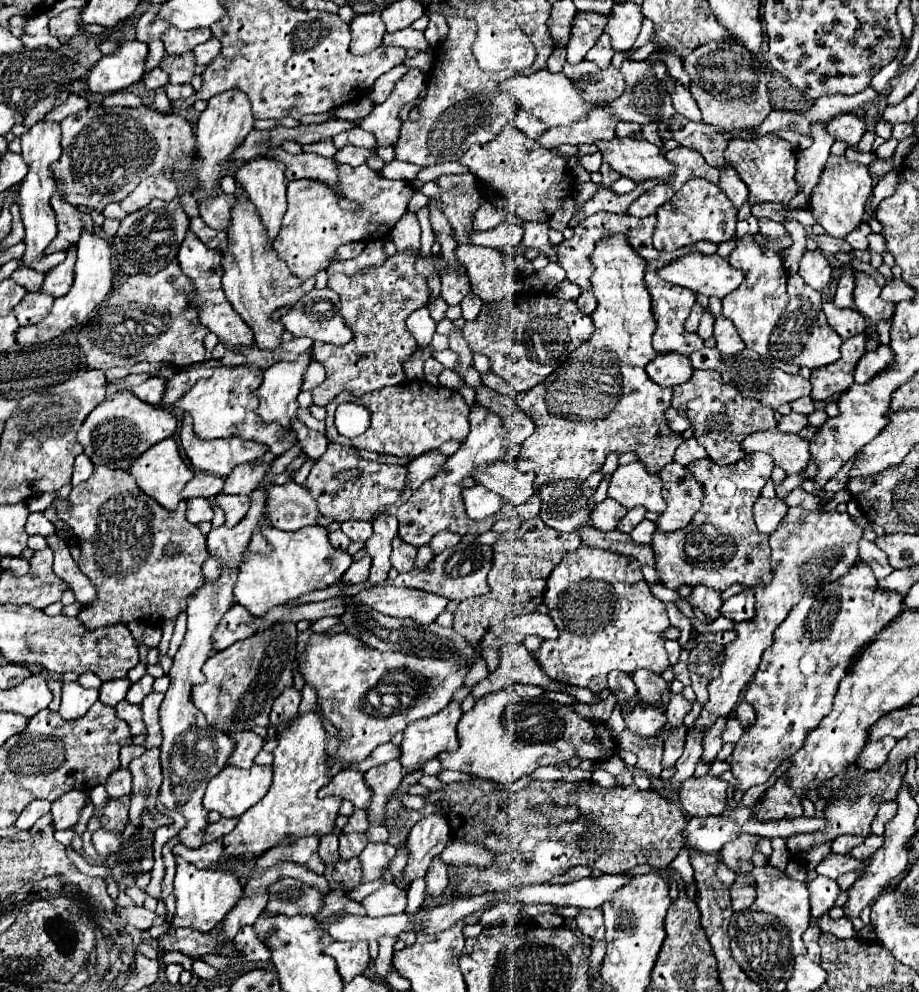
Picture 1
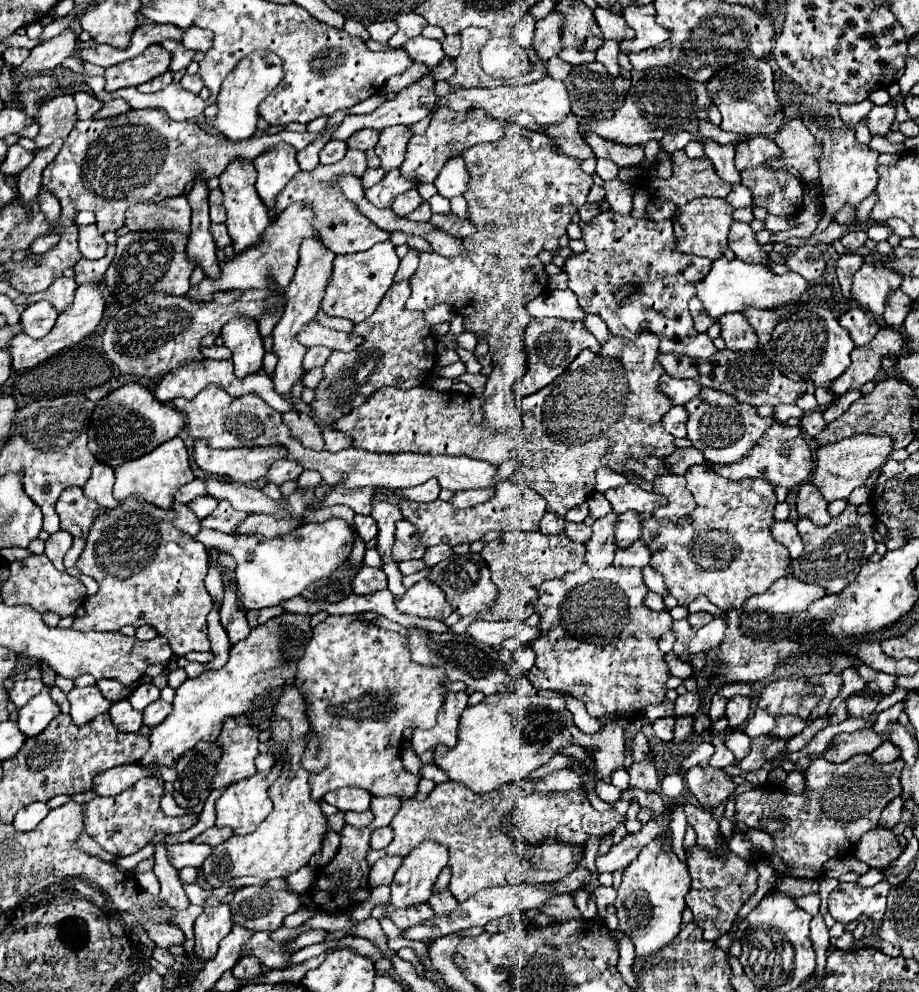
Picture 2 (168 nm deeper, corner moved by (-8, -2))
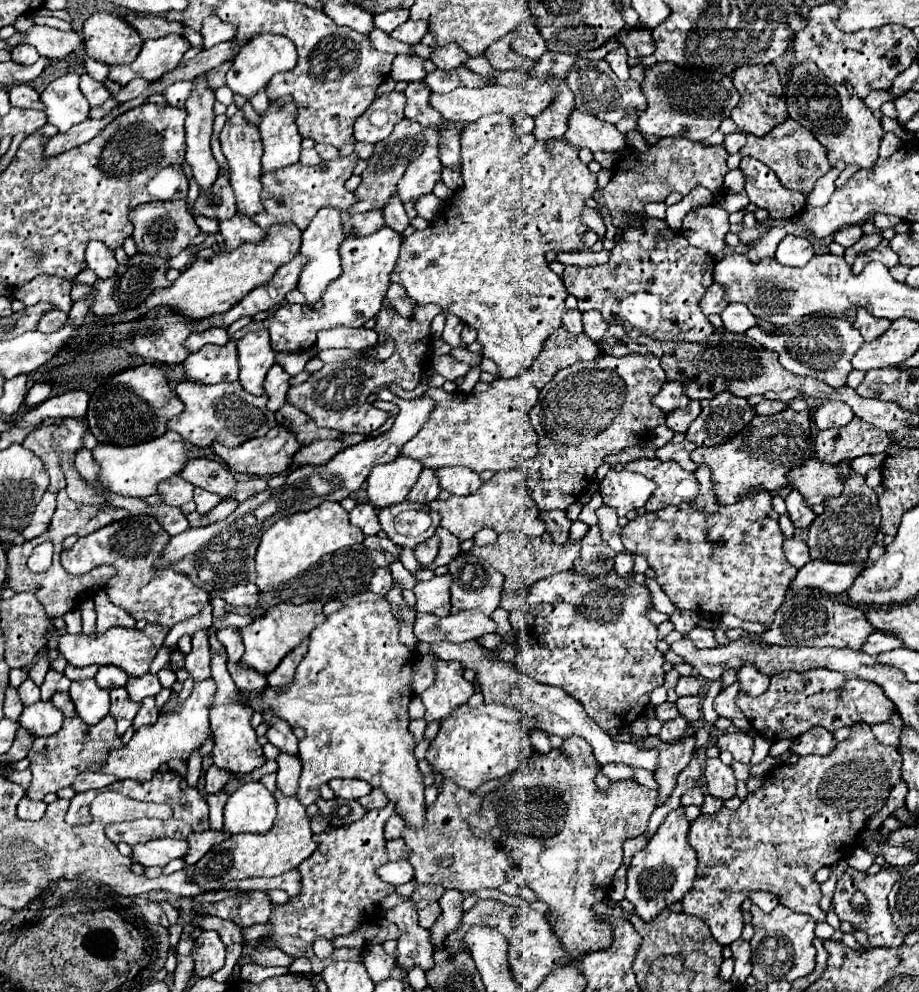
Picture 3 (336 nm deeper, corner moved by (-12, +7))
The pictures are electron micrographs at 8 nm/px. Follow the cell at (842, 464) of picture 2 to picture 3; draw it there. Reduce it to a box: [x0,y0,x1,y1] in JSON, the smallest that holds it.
[788,457,848,505]

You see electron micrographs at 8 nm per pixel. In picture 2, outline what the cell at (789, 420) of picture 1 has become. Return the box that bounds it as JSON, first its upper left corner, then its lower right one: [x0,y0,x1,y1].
[800,410,826,436]

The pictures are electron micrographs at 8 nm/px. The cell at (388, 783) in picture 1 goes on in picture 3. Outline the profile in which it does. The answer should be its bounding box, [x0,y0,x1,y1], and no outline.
[264,805,394,973]

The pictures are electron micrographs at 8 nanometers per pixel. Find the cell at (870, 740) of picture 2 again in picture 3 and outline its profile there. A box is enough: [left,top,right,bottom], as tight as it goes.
[790,727,836,757]

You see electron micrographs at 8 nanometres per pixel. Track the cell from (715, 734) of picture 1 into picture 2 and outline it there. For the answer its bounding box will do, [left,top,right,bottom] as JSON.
[726,696,750,726]

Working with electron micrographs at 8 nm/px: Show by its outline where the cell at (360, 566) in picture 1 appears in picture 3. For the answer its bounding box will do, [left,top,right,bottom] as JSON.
[370,569,394,595]

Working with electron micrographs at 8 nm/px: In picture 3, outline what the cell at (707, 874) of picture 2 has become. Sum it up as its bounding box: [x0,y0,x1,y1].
[680,723,902,945]

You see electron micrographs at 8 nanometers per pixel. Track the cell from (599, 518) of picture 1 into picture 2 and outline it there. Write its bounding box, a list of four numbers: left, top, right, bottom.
[586,512,618,568]

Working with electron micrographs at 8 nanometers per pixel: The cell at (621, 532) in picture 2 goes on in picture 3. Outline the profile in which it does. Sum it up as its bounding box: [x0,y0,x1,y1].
[596,507,624,553]

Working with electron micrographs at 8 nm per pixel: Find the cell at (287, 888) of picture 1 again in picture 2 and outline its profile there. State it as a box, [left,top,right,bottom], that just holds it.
[230,886,300,930]

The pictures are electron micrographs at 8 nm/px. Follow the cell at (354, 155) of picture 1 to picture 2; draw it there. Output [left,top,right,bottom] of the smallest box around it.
[276,150,390,254]

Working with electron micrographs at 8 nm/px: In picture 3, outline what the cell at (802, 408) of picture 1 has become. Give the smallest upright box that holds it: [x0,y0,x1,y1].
[756,399,788,415]

